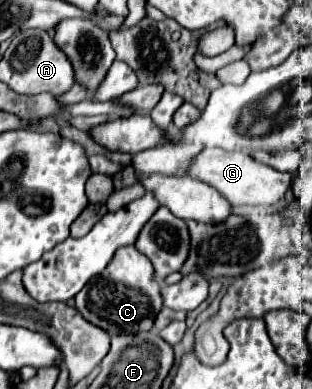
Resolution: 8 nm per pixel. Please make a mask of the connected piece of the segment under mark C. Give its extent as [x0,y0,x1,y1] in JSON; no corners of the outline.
[75,246,163,336]

